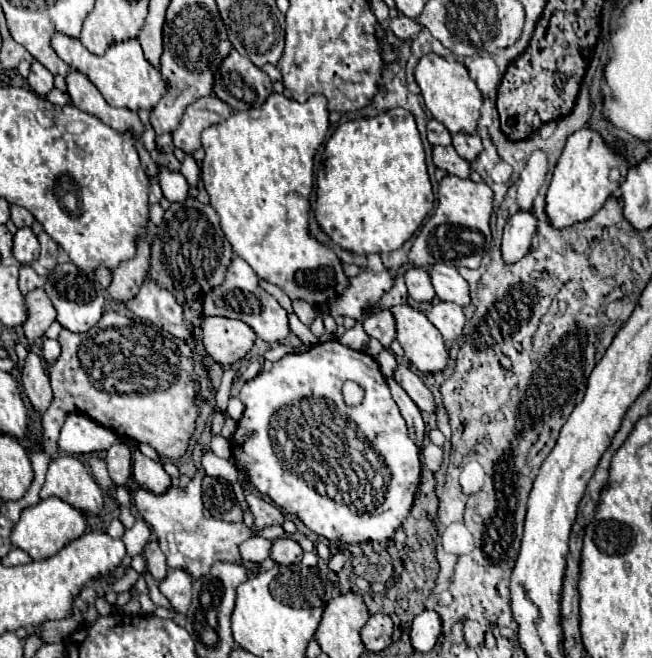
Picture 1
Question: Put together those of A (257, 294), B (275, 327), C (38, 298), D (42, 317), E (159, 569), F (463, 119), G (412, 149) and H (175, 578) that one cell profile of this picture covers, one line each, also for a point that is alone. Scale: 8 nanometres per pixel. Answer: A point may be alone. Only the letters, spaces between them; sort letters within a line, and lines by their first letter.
A B
C D
E
F
G
H

